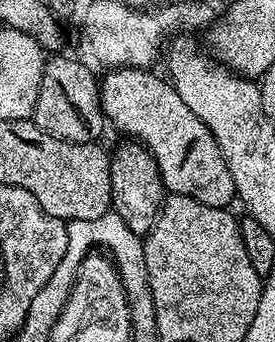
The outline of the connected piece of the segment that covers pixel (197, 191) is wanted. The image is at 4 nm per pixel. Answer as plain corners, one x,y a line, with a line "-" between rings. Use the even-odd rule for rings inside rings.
113,68
105,72
100,81
100,105
104,108
104,116
125,138
141,145
147,145
158,163
158,171
164,180
165,190
169,194
186,195
190,199
198,199
198,203
206,203
210,207
228,209
231,201
237,200
236,184
230,175
230,167
206,123
182,103
182,95
176,93
171,80
163,76
155,77
154,72
145,69

